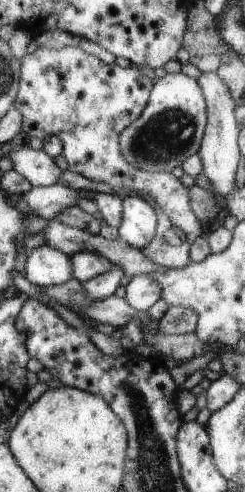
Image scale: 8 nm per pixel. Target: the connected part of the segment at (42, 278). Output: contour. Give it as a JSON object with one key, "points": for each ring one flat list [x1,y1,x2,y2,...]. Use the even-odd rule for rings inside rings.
{"points":[[46,244,27,255,24,272,30,282,42,288,60,286,75,278,70,254]]}

